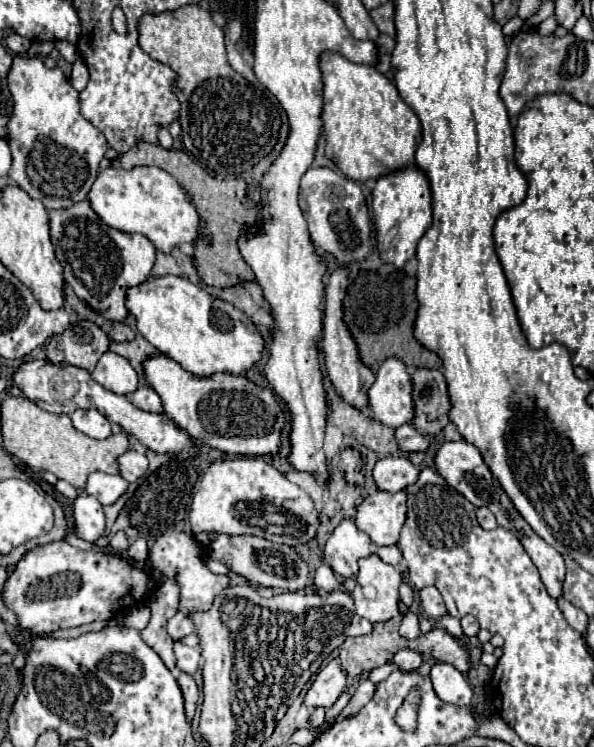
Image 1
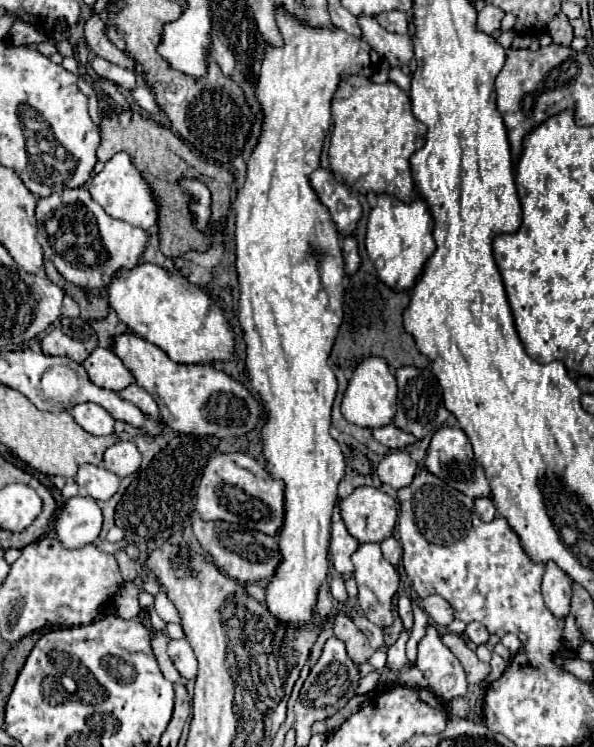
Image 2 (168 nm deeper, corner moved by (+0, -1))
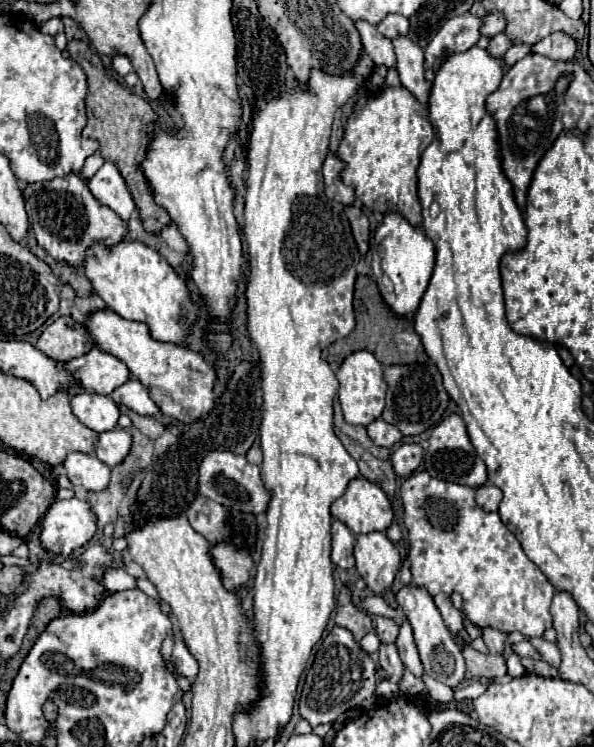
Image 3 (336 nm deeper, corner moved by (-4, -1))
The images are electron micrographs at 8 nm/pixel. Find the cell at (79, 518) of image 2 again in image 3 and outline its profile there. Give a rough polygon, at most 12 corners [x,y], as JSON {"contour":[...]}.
{"contour":[[55,500],[41,520],[41,548],[71,556],[95,534],[85,500]]}

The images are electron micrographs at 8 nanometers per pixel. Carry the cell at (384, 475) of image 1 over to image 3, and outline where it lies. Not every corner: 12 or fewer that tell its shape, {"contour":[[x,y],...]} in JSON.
{"contour":[[405,442],[391,454],[397,476],[411,474],[423,460],[417,442]]}

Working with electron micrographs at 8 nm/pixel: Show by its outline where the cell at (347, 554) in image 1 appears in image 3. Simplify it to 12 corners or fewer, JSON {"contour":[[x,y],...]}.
{"contour":[[331,522],[331,562],[353,568],[355,534]]}

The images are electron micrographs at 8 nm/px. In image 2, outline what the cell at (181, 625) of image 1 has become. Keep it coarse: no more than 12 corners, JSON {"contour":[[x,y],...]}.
{"contour":[[165,592],[155,596],[153,608],[165,624],[181,622]]}

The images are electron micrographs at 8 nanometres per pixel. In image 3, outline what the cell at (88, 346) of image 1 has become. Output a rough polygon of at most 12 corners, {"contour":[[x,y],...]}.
{"contour":[[61,316],[35,346],[57,362],[87,354],[93,340],[83,324]]}

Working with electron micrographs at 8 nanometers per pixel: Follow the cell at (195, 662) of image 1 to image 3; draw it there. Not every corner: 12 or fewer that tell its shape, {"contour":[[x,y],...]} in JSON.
{"contour":[[175,640],[171,664],[179,674],[195,680],[199,664],[183,640]]}

